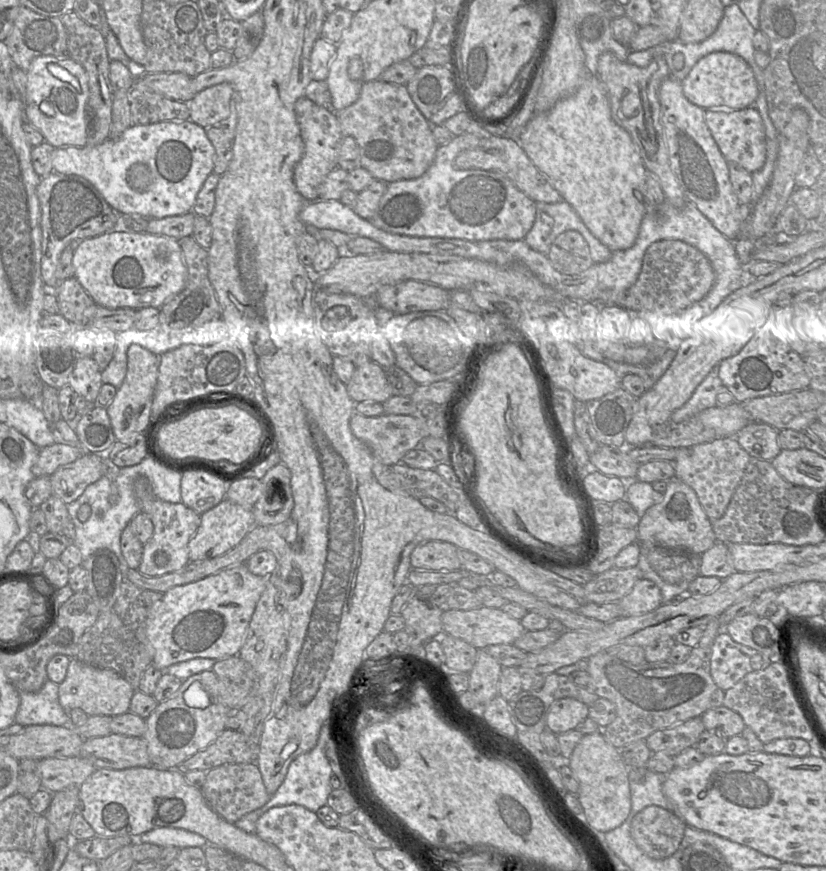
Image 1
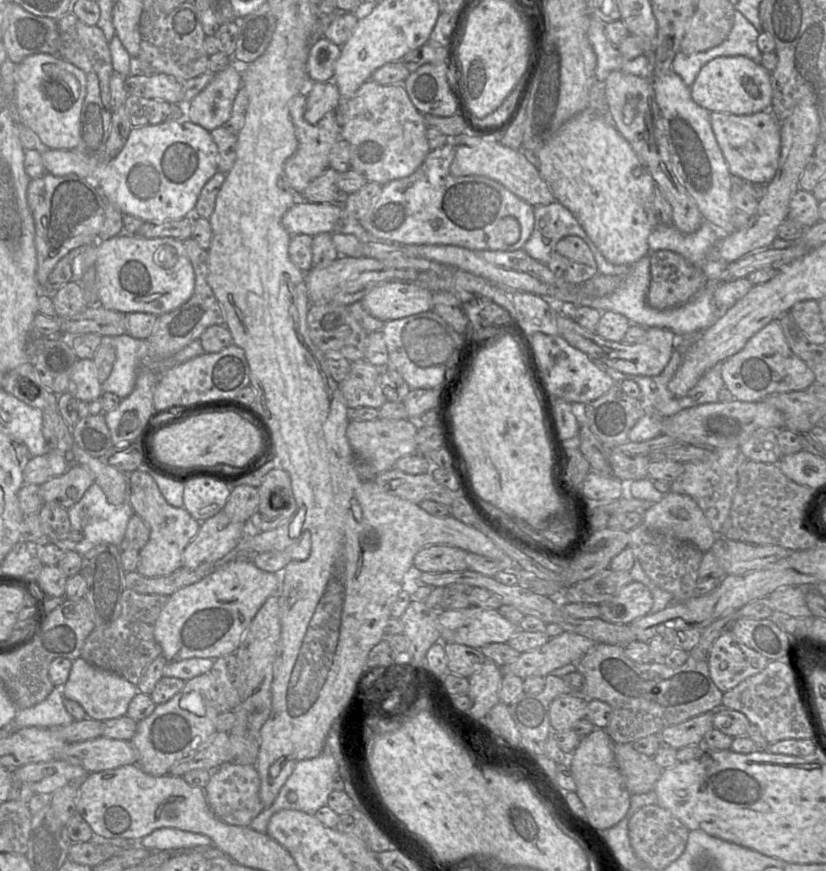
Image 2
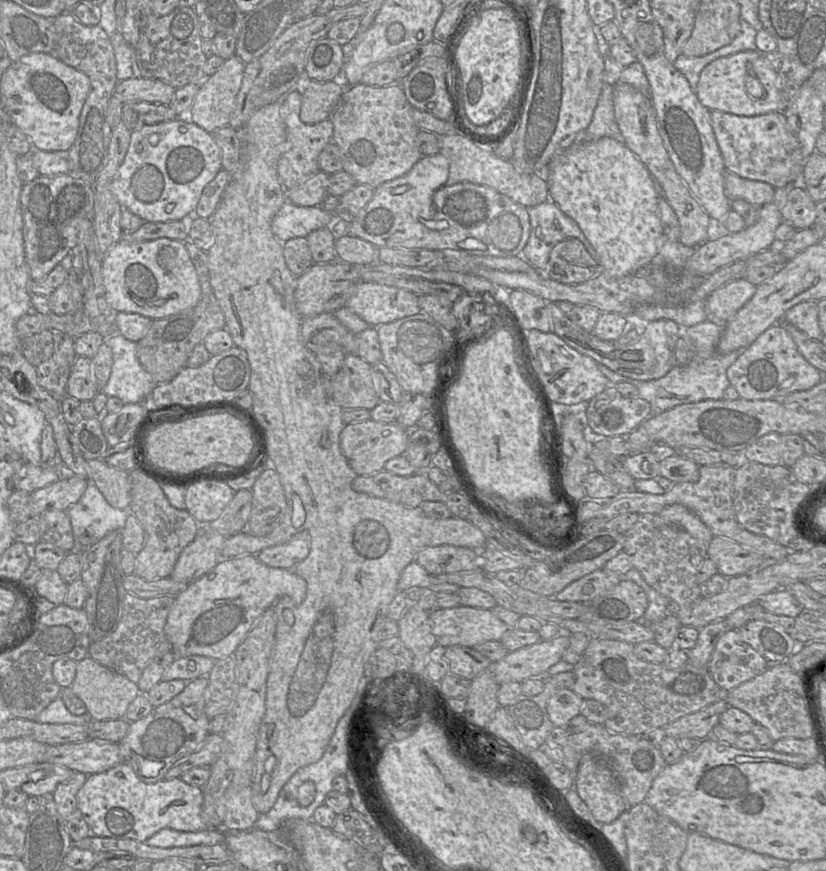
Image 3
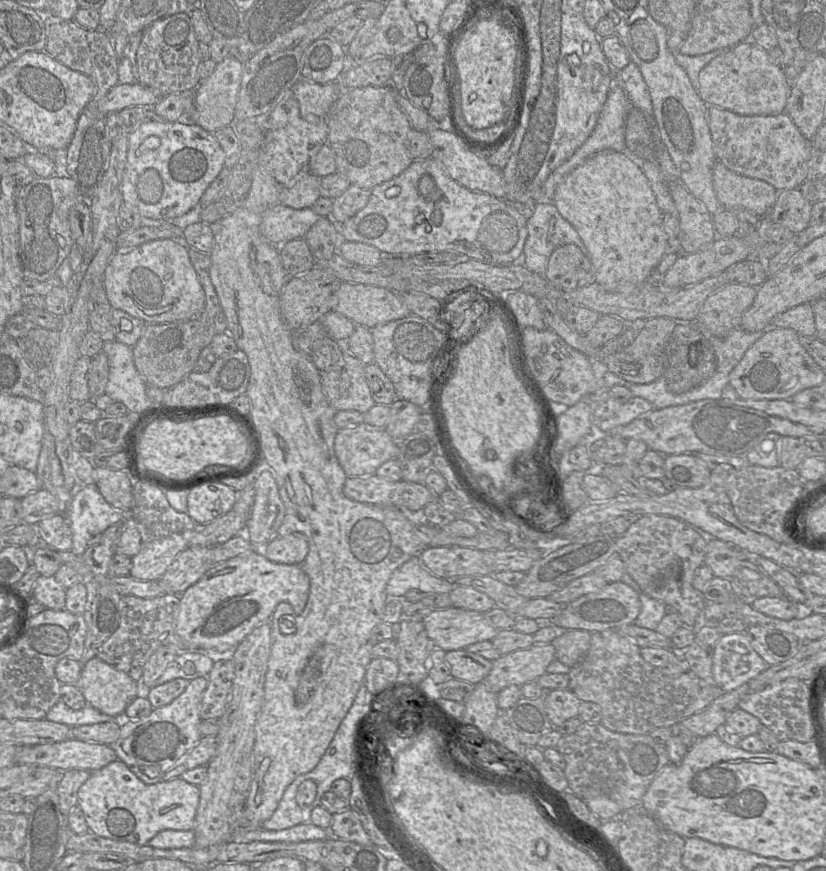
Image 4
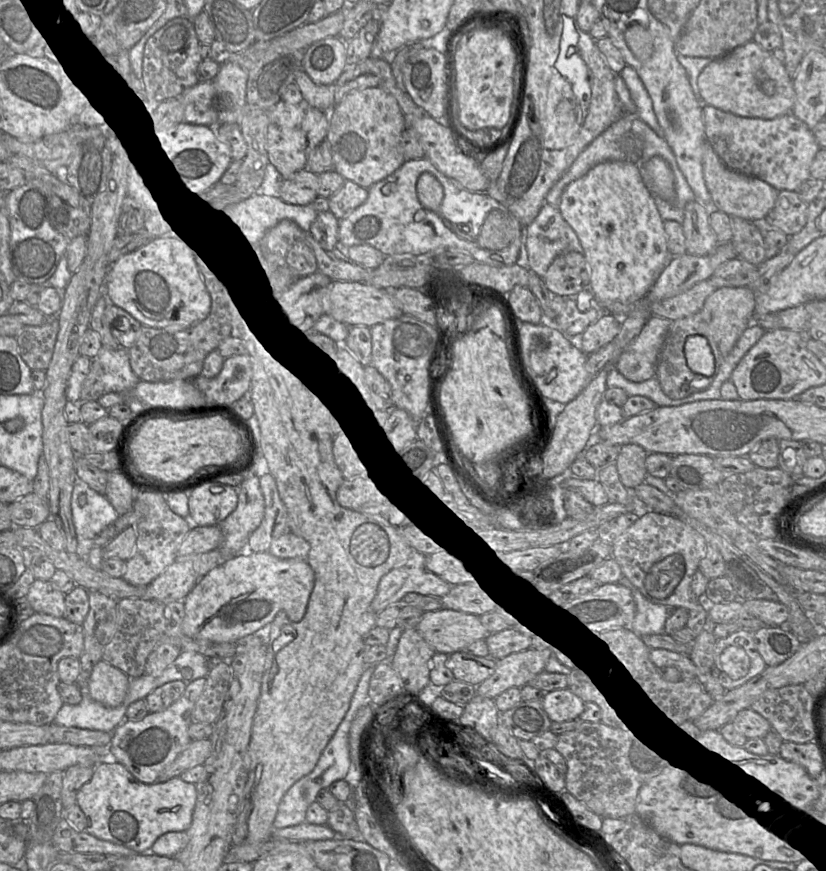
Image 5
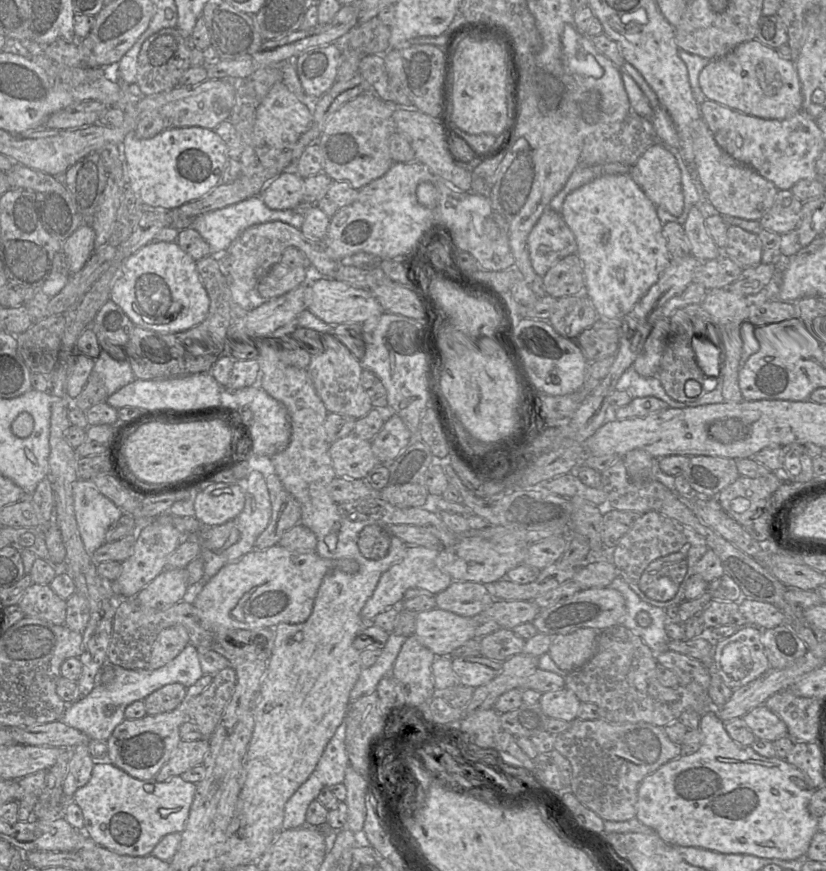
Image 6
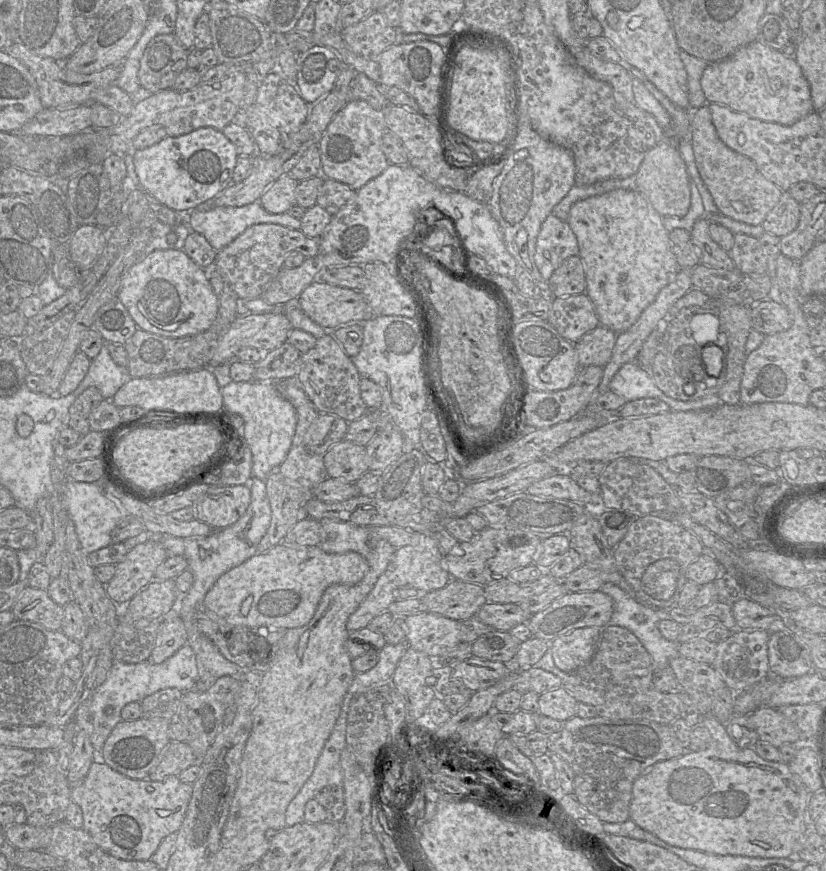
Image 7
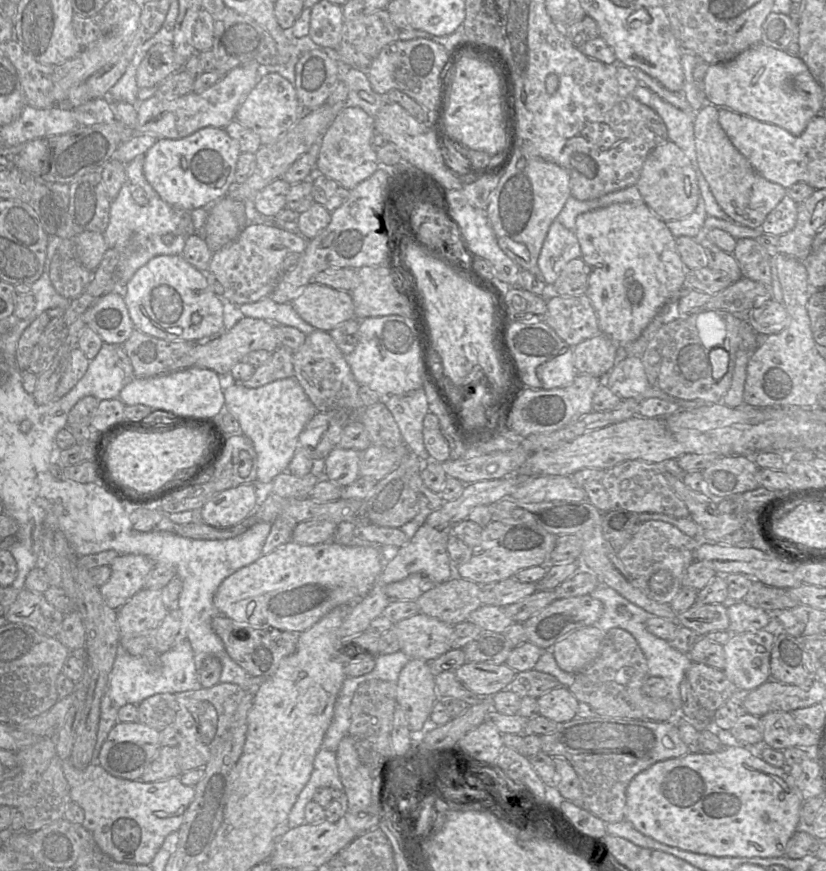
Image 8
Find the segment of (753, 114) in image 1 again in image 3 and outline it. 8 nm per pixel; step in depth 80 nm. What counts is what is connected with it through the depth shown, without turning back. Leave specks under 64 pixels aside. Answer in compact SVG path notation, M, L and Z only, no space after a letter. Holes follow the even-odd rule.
M711 110L711 125L722 154L726 171L742 178L762 181L780 188L801 181L804 155L799 142L788 127L783 112L757 116L740 116Z

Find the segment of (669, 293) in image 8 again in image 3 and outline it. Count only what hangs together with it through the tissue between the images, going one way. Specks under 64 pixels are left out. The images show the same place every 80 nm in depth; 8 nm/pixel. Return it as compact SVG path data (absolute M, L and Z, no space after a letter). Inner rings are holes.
M603 137L595 141L583 142L576 141L571 147L558 154L548 164L548 179L547 185L550 199L569 217L574 219L586 238L596 250L600 259L600 271L609 277L623 277L634 275L639 269L649 265L651 260L658 253L658 238L663 235L663 229L660 223L658 212L658 193L656 182L642 163L642 161L627 147L622 140Z

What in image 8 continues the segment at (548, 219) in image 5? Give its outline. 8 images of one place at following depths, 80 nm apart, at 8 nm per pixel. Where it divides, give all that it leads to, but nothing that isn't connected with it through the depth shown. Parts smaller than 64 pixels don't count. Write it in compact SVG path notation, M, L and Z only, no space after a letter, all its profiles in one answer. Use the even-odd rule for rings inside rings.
M556 219L549 228L538 258L545 283L553 285L566 264L581 256L582 251L575 232Z

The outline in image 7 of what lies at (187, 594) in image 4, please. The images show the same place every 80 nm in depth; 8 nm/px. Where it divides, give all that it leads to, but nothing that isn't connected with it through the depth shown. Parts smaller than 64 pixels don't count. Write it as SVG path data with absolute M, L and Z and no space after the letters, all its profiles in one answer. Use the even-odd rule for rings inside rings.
M281 542L265 553L257 553L232 568L215 582L204 598L203 607L226 622L246 627L267 626L275 629L299 628L313 617L324 591L331 585L355 585L368 571L366 559L359 553L327 553L320 546L295 546Z

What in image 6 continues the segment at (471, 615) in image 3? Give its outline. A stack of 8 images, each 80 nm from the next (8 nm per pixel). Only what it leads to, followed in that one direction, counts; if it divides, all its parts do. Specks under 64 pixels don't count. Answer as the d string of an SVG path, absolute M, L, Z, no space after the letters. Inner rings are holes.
M437 607L418 612L414 636L436 657L448 657L456 648L474 638L472 617Z

